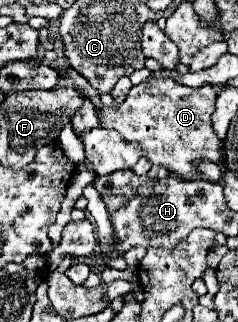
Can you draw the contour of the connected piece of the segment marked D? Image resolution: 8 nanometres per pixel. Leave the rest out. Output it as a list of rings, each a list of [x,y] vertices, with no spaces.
[[[153,76],[133,86],[121,104],[103,108],[99,122],[103,128],[117,130],[125,142],[137,142],[141,154],[151,164],[161,164],[171,174],[193,180],[201,176],[197,168],[199,160],[221,164],[221,138],[213,132],[211,122],[217,92],[219,86],[213,84],[189,88],[175,78]]]

